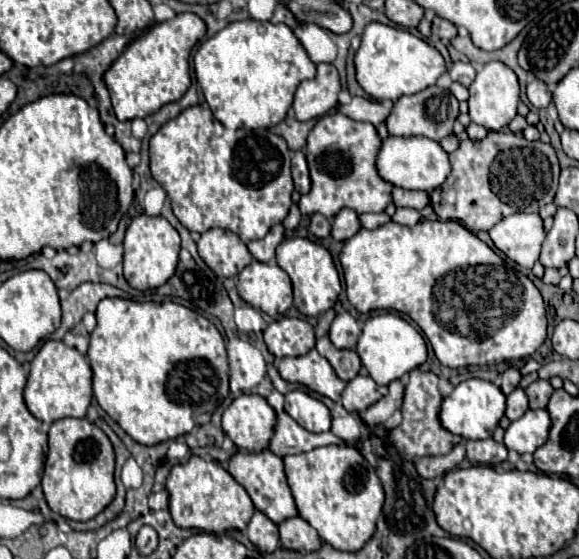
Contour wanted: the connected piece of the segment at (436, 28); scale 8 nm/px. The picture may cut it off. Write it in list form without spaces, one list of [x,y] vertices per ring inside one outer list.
[[[435,17],[433,19],[433,35],[437,35],[439,39],[447,39],[451,41],[455,35],[457,35],[457,27],[441,17]]]

